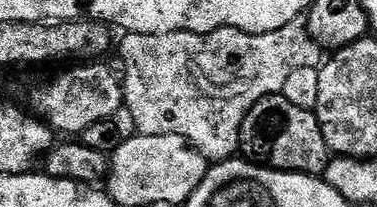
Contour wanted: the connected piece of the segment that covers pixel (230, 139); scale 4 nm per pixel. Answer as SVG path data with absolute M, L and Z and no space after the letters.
M296 22L285 26L281 30L273 30L265 34L253 34L252 32L242 32L236 28L219 28L215 32L174 32L173 34L137 34L136 32L126 33L122 37L123 45L119 52L123 55L123 72L121 71L121 83L123 85L123 102L125 112L131 115L131 120L135 123L134 131L140 136L180 136L185 138L192 148L199 149L204 158L209 162L222 162L230 160L240 151L239 139L245 118L257 102L261 102L266 96L277 96L282 93L285 81L293 70L305 70L306 68L319 68L324 63L325 56L319 45L313 42L313 38L308 34L306 27L302 23Z

